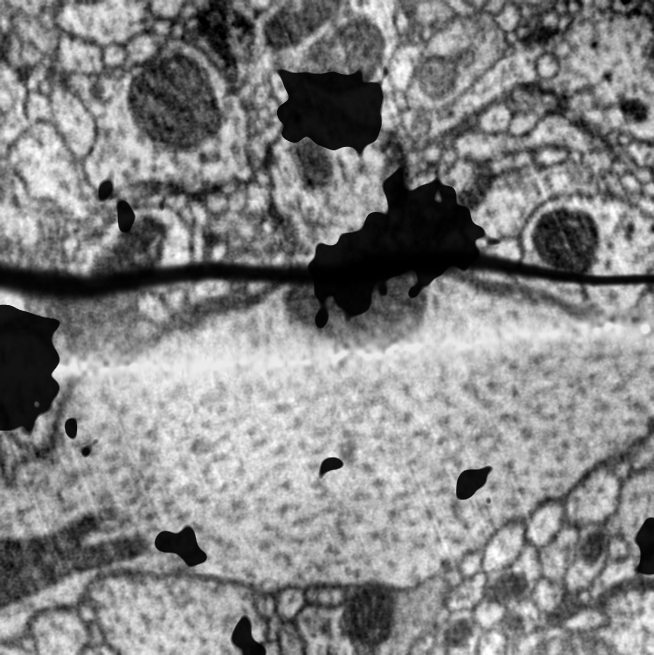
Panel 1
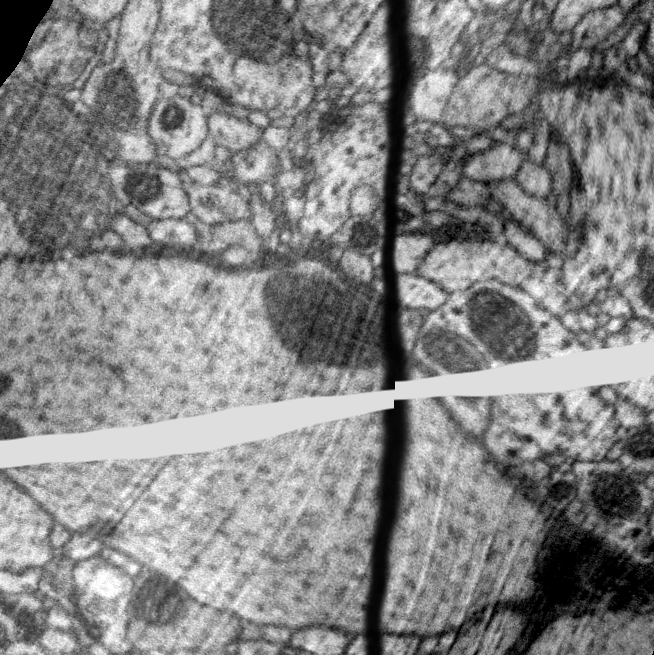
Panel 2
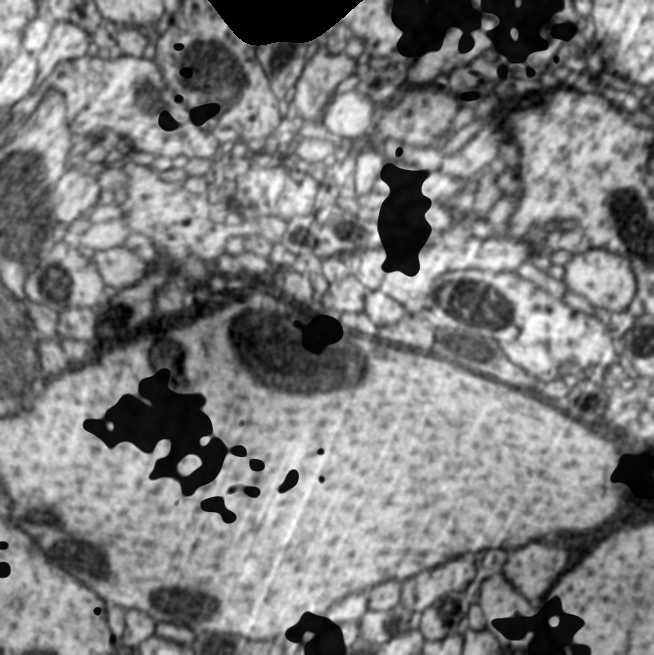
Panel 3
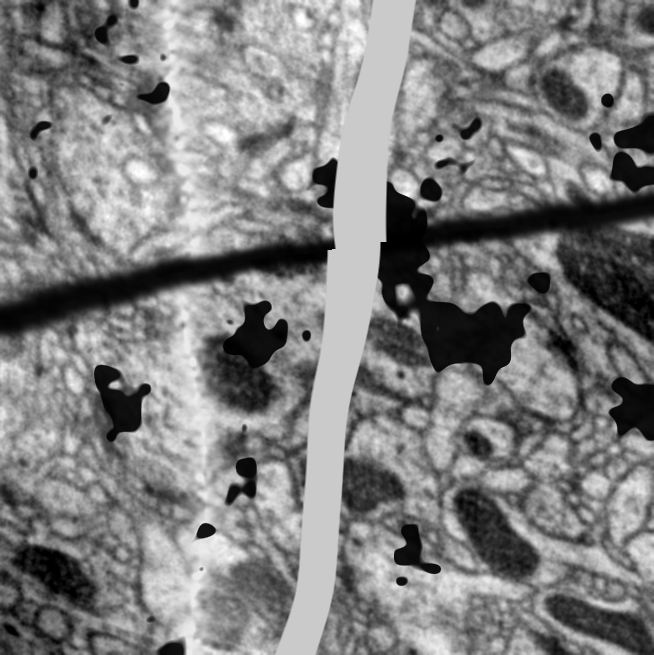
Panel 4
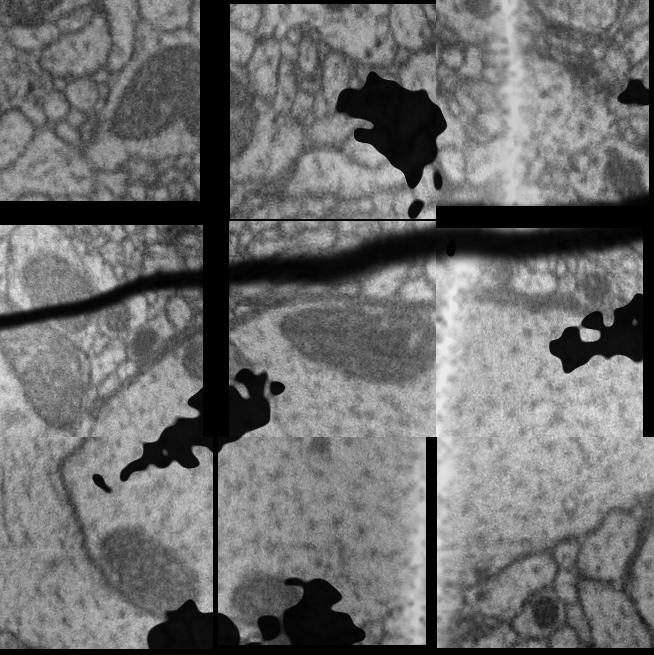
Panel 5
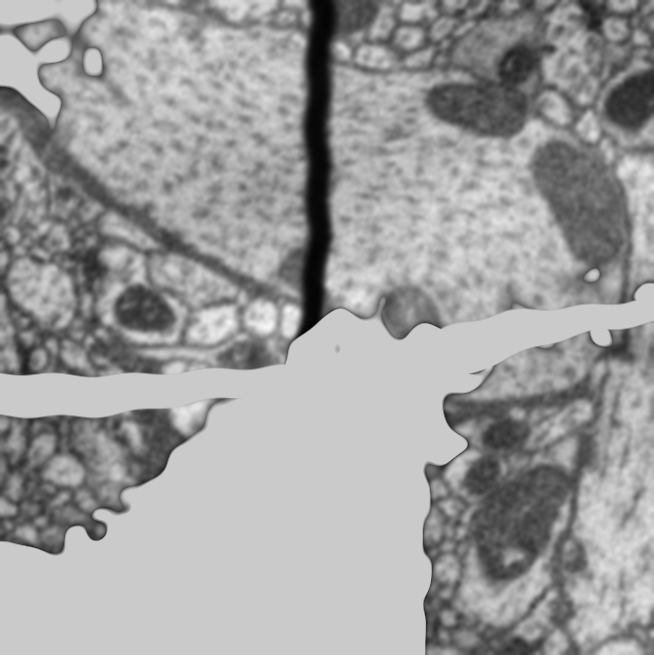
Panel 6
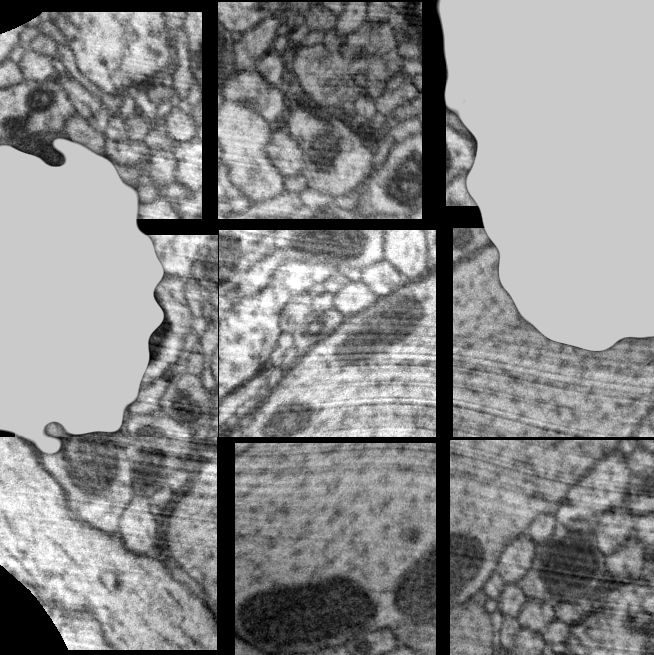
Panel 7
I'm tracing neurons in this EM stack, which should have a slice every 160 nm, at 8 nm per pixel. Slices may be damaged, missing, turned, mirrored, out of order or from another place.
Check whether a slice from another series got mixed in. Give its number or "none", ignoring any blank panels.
4

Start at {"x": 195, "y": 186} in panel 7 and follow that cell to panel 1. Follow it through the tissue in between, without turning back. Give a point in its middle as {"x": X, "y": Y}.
{"x": 404, "y": 65}

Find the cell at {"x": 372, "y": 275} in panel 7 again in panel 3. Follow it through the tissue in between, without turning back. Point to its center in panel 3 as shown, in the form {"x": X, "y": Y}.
{"x": 381, "y": 309}

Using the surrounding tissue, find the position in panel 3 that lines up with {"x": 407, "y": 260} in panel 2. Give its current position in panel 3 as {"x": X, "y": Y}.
{"x": 370, "y": 280}

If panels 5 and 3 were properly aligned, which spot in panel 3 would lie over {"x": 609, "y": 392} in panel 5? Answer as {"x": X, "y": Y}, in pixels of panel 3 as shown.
{"x": 568, "y": 457}

